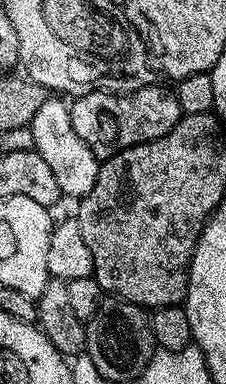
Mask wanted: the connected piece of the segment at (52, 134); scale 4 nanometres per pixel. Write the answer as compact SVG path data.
M50 97L34 113L31 124L32 128L32 146L35 151L50 165L50 170L54 172L54 177L58 180L58 189L61 196L68 195L73 201L79 201L84 198L90 189L94 189L94 181L100 172L101 160L96 158L95 153L74 133L74 121L72 120L71 106L63 98Z

